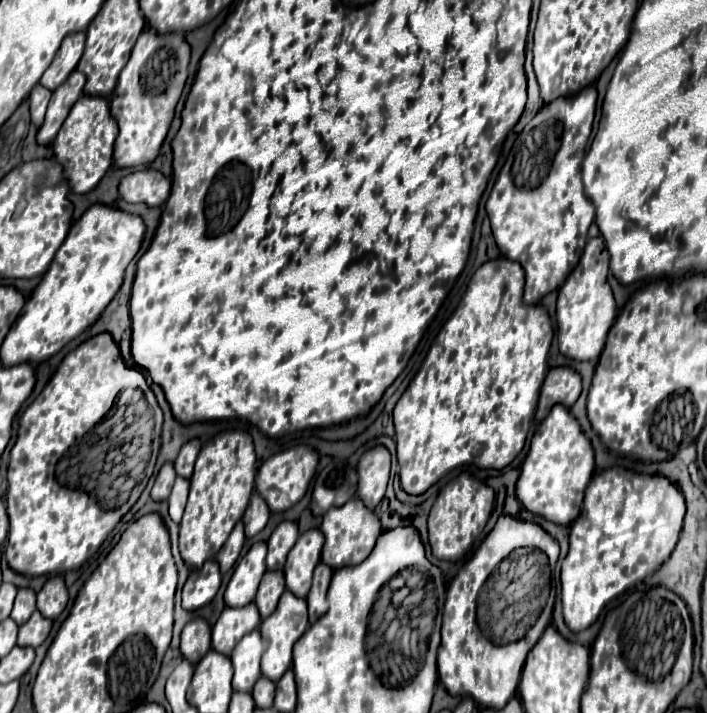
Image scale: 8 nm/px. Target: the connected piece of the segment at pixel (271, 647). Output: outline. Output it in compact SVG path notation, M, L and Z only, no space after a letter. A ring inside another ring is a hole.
M284 592L276 612L262 620L260 624L260 634L266 642L266 650L262 654L262 676L270 678L272 682L278 682L278 678L282 678L282 674L290 668L292 664L292 646L296 644L296 640L306 632L308 628L308 616L306 616L306 602L302 598L296 598L292 592ZM294 616L300 616L300 620L294 620Z

